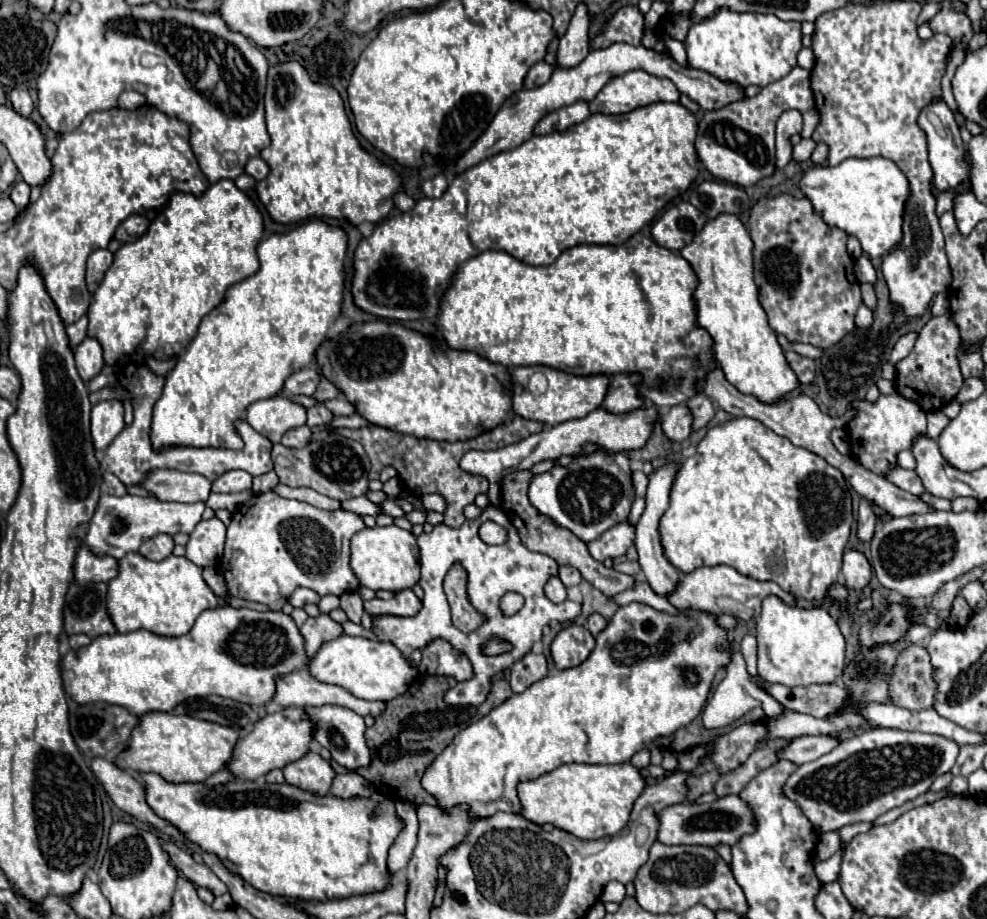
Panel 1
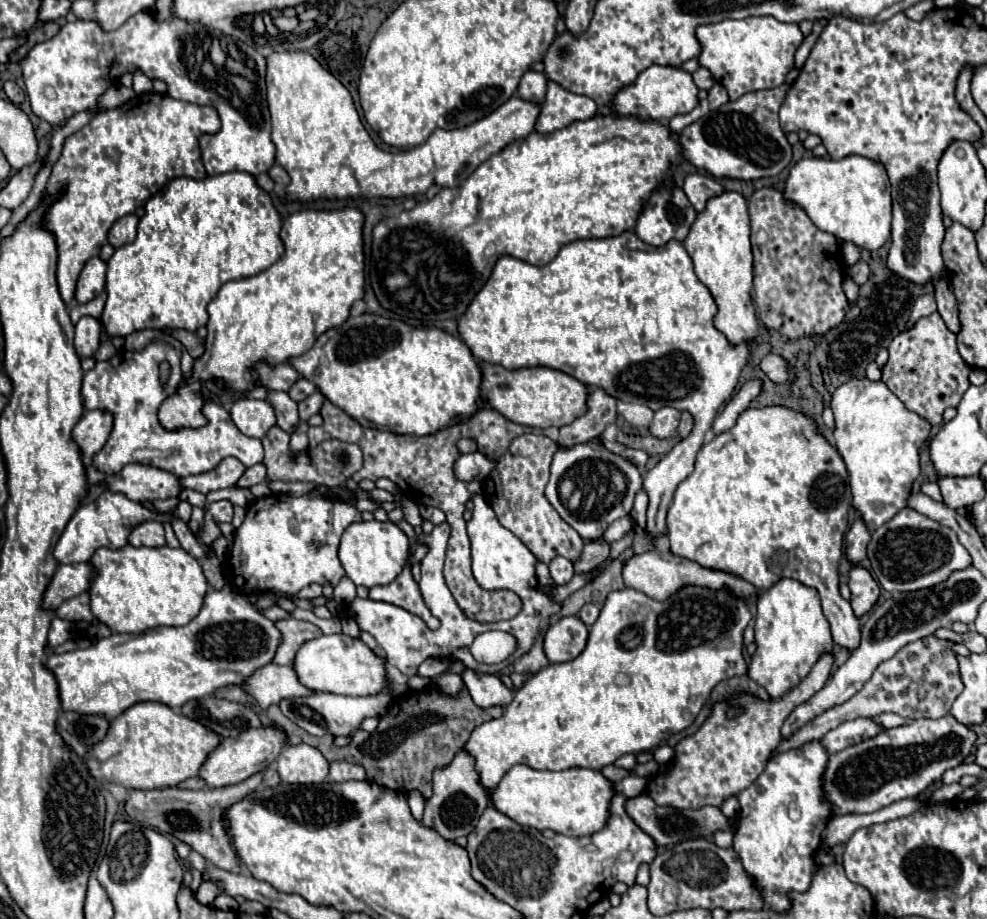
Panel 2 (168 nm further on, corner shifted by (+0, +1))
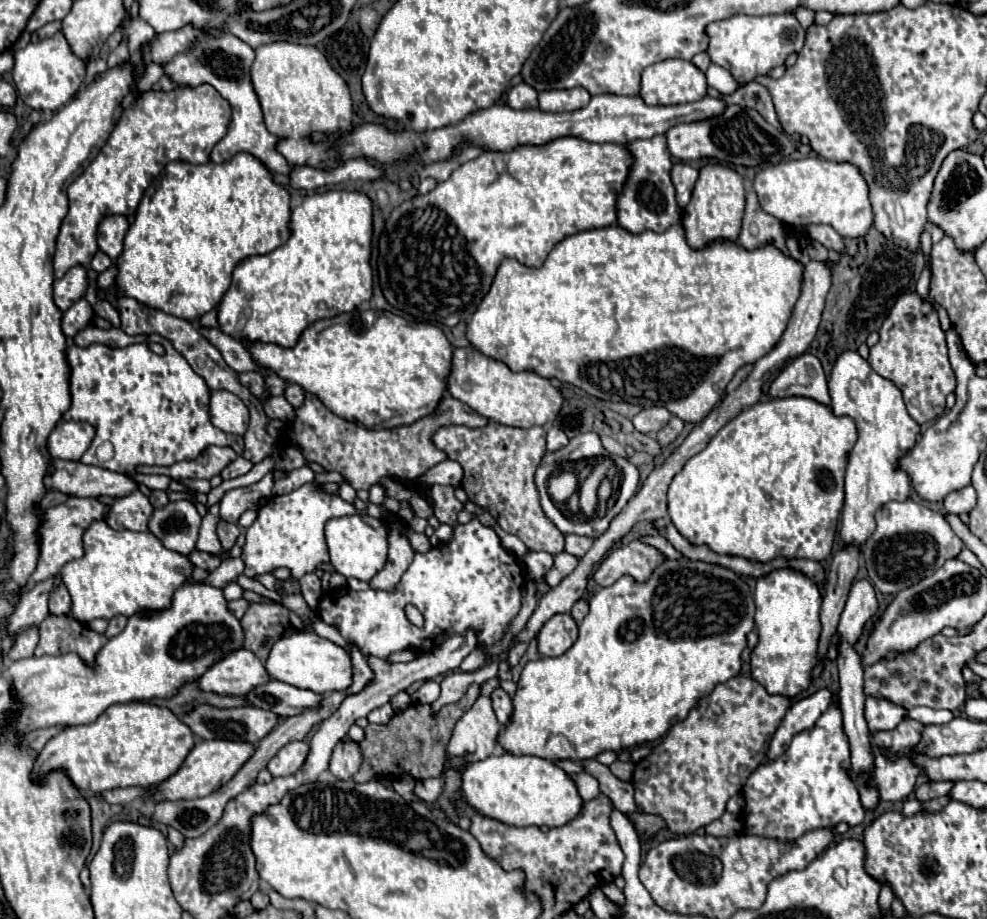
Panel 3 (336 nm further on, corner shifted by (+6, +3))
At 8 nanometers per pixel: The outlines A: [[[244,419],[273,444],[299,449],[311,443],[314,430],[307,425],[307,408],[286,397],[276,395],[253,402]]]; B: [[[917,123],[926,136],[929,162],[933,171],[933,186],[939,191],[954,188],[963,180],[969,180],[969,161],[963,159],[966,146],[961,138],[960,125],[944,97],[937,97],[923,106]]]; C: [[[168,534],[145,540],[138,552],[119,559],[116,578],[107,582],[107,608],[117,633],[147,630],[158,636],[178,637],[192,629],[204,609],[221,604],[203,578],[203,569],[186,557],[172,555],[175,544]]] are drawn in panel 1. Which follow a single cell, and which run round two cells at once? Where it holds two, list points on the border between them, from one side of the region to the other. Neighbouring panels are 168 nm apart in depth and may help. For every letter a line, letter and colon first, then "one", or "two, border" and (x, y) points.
A: two, border (306, 425), (288, 429), (283, 434), (281, 442)
B: one
C: two, border (137, 552), (153, 561), (159, 561), (171, 555)

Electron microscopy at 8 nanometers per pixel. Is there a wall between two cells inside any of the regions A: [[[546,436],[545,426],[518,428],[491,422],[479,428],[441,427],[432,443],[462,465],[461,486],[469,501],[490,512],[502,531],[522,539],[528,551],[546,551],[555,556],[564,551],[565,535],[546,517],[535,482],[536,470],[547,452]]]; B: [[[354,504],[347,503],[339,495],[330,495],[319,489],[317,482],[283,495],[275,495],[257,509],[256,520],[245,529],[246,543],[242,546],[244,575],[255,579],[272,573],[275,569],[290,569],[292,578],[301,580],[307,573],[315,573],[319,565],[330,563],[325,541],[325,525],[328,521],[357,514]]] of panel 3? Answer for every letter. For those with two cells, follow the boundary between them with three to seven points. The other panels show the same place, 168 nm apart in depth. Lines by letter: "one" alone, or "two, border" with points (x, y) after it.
A: one
B: one

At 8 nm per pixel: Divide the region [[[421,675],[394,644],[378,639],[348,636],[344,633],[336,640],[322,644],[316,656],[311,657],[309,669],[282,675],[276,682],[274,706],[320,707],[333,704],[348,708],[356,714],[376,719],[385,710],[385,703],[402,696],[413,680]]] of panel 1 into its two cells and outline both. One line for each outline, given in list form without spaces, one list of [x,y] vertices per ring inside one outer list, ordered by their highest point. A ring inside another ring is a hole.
[[[346,633],[336,640],[322,644],[316,656],[311,657],[309,671],[320,682],[346,688],[356,698],[385,703],[402,696],[413,680],[421,675],[419,668],[412,666],[410,658],[404,656],[391,642],[348,636]]]
[[[301,669],[292,674],[280,676],[276,682],[276,696],[274,696],[273,704],[278,708],[289,706],[320,707],[325,706],[325,704],[333,704],[335,706],[348,708],[362,717],[370,715],[374,719],[381,716],[381,713],[385,710],[385,702],[379,700],[368,701],[362,700],[362,698],[356,698],[356,696],[353,696],[346,688],[341,688],[336,684],[320,682],[320,680],[317,680],[317,678],[314,678],[314,676],[310,674],[309,669]]]

